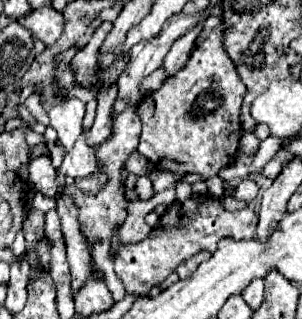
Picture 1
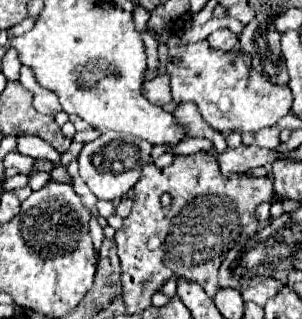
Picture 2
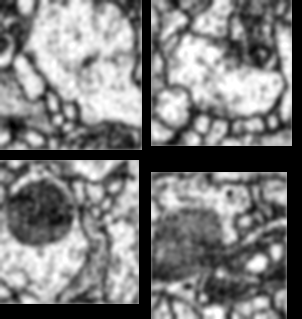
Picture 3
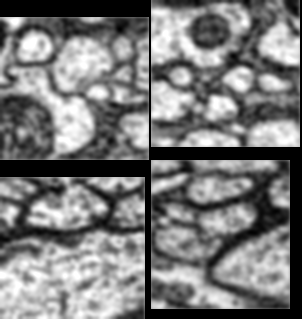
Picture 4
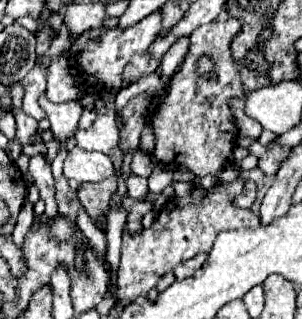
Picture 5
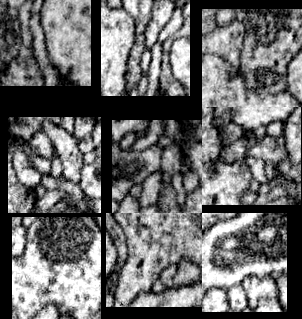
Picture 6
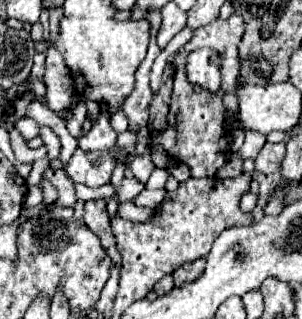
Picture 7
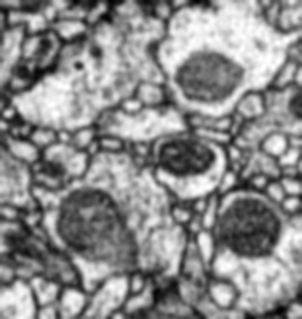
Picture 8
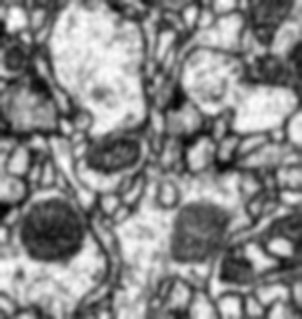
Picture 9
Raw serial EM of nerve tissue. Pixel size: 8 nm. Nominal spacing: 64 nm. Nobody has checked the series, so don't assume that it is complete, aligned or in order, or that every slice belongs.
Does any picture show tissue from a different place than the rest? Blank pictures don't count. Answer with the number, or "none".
4

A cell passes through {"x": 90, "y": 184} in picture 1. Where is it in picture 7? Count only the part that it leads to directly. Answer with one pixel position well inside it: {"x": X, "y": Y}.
{"x": 96, "y": 218}

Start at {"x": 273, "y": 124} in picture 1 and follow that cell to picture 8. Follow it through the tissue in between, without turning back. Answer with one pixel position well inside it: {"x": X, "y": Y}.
{"x": 115, "y": 58}

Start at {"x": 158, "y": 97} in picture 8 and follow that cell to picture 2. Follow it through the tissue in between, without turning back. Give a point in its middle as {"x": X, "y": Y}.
{"x": 158, "y": 90}

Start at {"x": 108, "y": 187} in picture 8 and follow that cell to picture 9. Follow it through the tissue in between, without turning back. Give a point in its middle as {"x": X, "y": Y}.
{"x": 157, "y": 244}

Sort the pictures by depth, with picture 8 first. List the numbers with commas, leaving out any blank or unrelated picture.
8, 2, 3, 9, 6, 7, 5, 1

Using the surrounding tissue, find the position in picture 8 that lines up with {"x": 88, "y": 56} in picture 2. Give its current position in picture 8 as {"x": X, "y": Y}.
{"x": 213, "y": 56}

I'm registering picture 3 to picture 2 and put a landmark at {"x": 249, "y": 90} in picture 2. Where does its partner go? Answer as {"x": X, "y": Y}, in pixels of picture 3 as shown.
{"x": 239, "y": 76}

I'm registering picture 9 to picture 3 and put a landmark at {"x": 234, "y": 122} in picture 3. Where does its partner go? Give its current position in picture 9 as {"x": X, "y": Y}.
{"x": 244, "y": 136}

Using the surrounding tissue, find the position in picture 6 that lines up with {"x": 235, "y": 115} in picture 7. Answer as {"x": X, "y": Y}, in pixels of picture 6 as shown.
{"x": 233, "y": 107}

